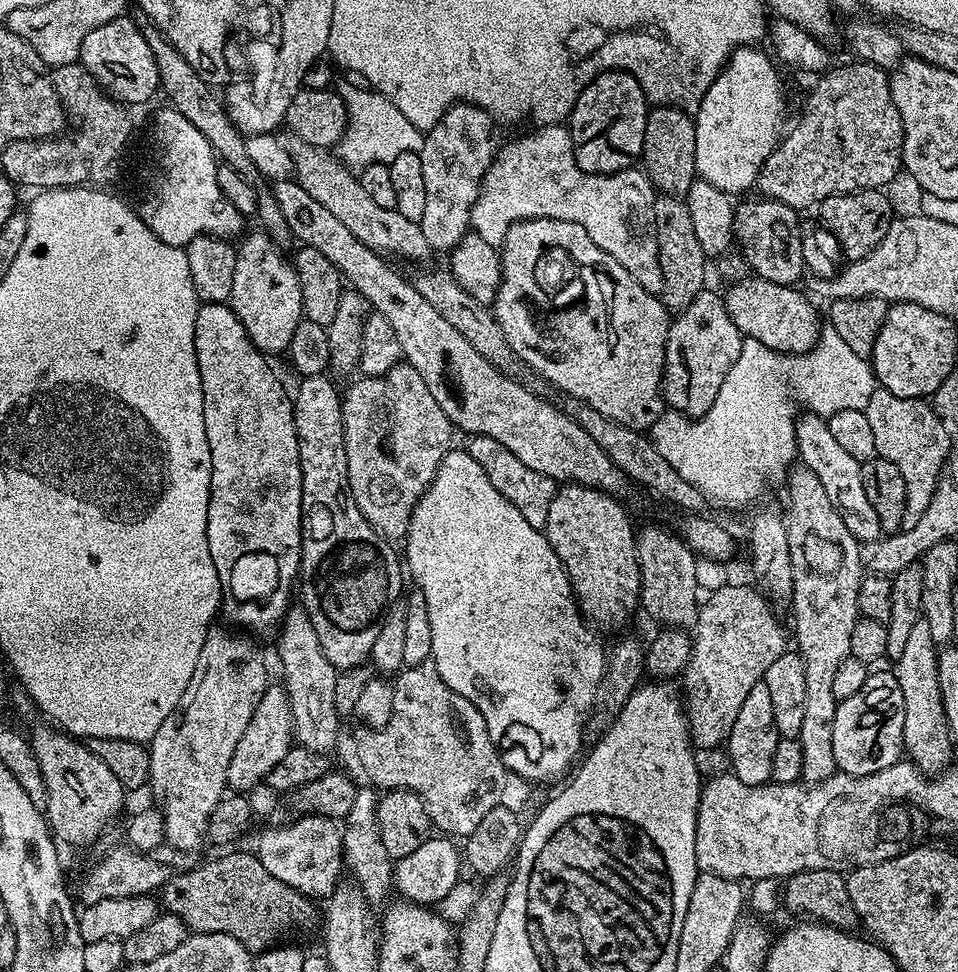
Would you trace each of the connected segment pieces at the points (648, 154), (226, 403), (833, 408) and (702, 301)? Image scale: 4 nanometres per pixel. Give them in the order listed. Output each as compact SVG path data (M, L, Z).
M665 104L653 107L646 118L646 135L642 137L642 171L657 193L687 197L696 179L696 121L687 111Z
M201 303L196 309L194 322L194 350L198 370L202 378L202 398L204 399L204 421L206 422L206 442L210 446L210 502L208 503L208 525L206 538L210 546L210 558L214 558L214 570L218 570L220 591L222 593L222 612L229 616L236 624L245 624L256 632L264 632L268 624L279 625L285 619L284 611L288 608L288 599L294 596L294 585L300 574L300 547L302 534L302 466L298 454L298 434L294 426L294 410L292 396L284 389L282 381L276 377L274 369L268 365L269 357L256 348L251 341L250 334L243 328L242 322L235 316L228 304Z
M833 332L821 333L815 346L800 354L804 363L802 391L799 401L827 420L841 410L864 410L869 405L870 395L877 387L871 363L861 354L851 350L840 336Z
M702 291L681 308L684 309L677 316L675 313L674 319L668 326L662 391L665 405L671 411L678 412L682 416L695 418L706 414L706 410L710 410L710 406L714 406L714 398L718 398L718 390L722 390L722 382L726 382L726 374L730 374L730 366L734 366L734 362L738 362L738 354L745 337L740 335L738 326L734 326L730 314L726 314L724 301L719 291Z

